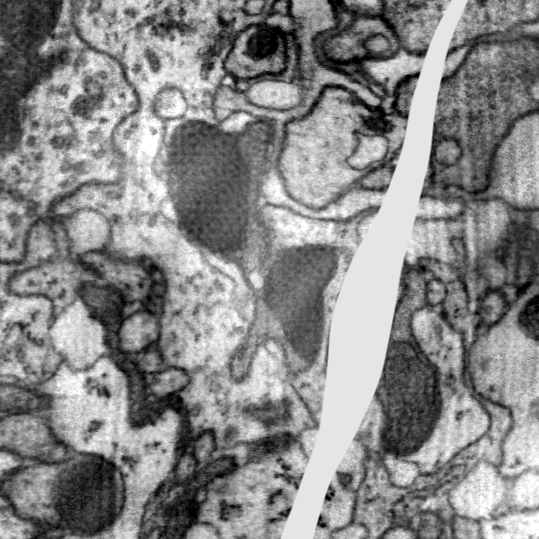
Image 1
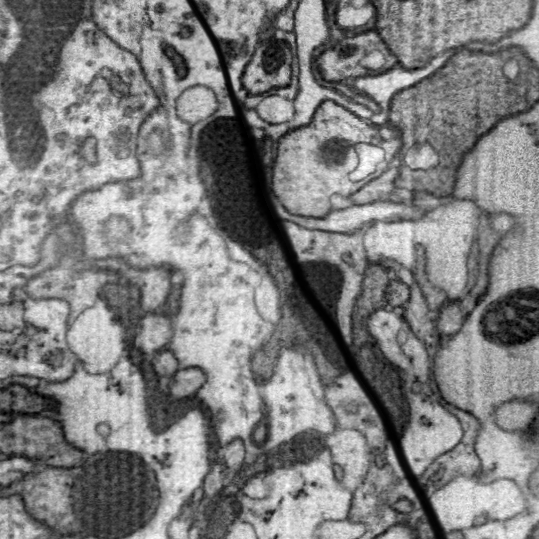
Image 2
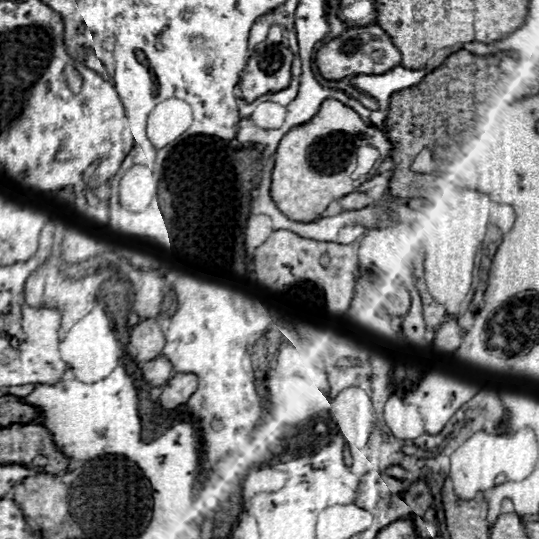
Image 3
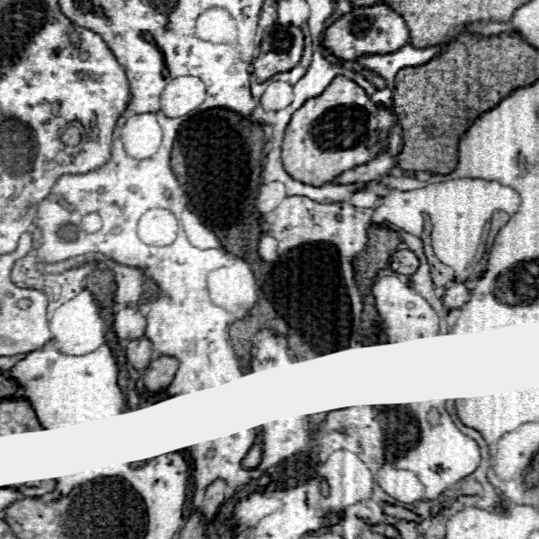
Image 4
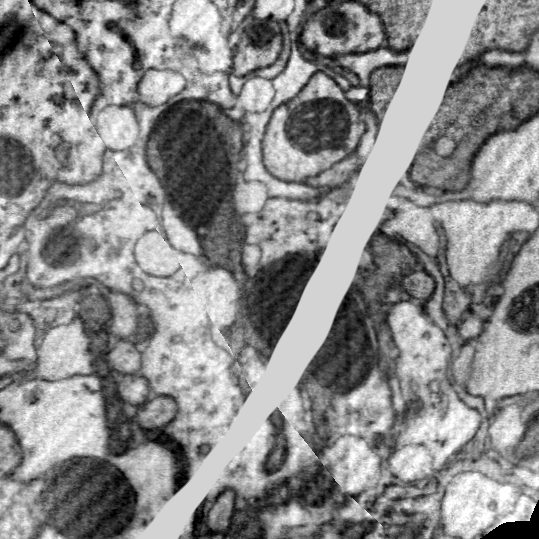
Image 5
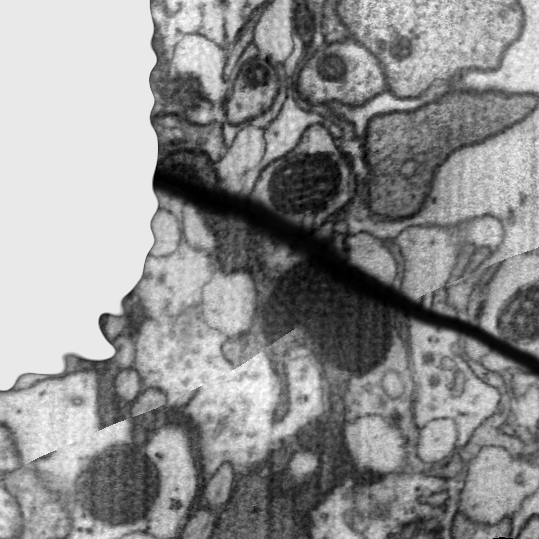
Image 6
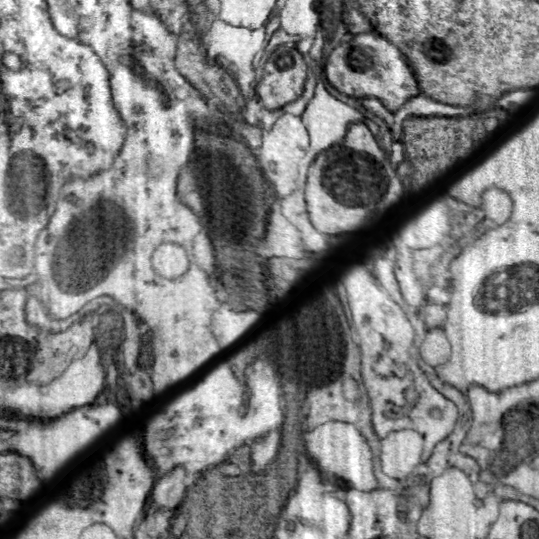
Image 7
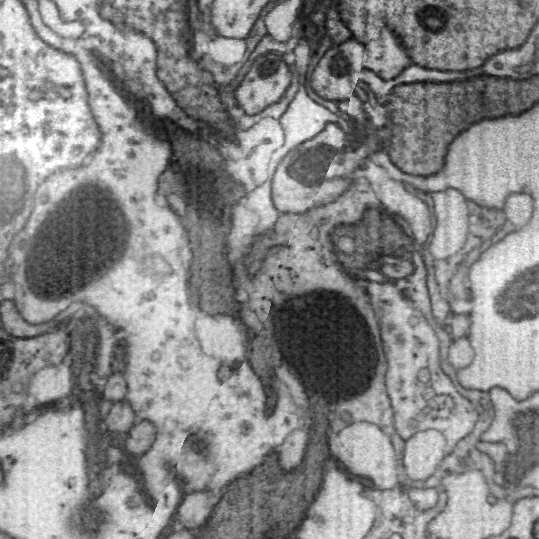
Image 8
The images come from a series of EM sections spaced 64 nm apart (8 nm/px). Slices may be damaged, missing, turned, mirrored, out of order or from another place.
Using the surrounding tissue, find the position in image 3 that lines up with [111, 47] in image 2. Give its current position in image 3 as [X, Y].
[93, 81]

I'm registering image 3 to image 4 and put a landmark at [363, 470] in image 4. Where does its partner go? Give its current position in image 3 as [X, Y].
[372, 410]

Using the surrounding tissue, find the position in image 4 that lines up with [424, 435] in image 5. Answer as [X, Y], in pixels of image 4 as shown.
[421, 461]

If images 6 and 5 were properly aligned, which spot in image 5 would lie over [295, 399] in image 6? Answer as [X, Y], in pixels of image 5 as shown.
[294, 445]

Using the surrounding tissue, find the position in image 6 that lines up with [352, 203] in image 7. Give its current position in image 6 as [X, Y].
[290, 208]

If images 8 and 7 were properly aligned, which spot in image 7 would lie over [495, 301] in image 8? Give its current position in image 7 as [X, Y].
[471, 297]

